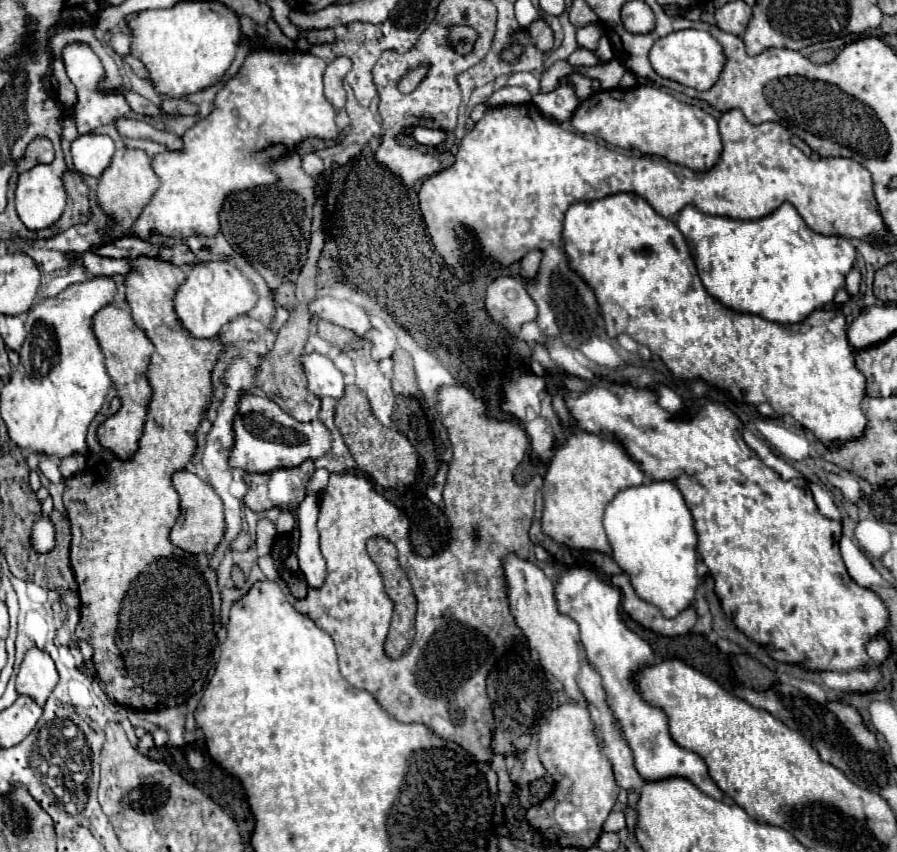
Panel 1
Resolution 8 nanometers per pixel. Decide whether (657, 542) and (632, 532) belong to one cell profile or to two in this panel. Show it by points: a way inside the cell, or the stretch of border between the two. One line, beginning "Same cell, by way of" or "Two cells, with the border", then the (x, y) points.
Same cell, by way of (645, 533)

